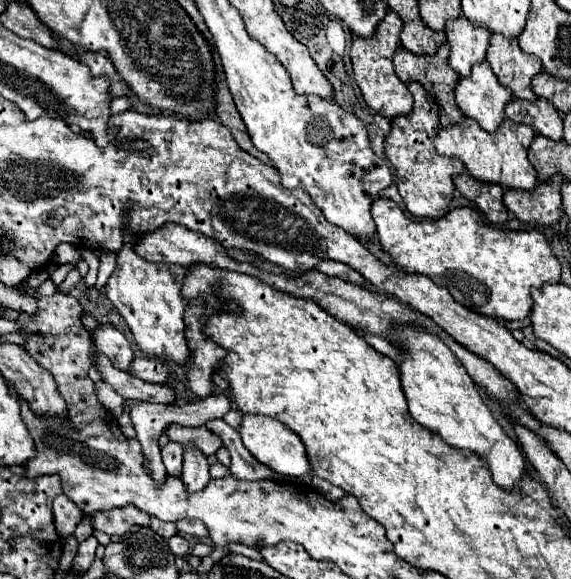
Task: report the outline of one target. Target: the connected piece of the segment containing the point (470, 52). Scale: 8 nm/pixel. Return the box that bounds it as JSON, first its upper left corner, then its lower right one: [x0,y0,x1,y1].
[445,17,491,77]

